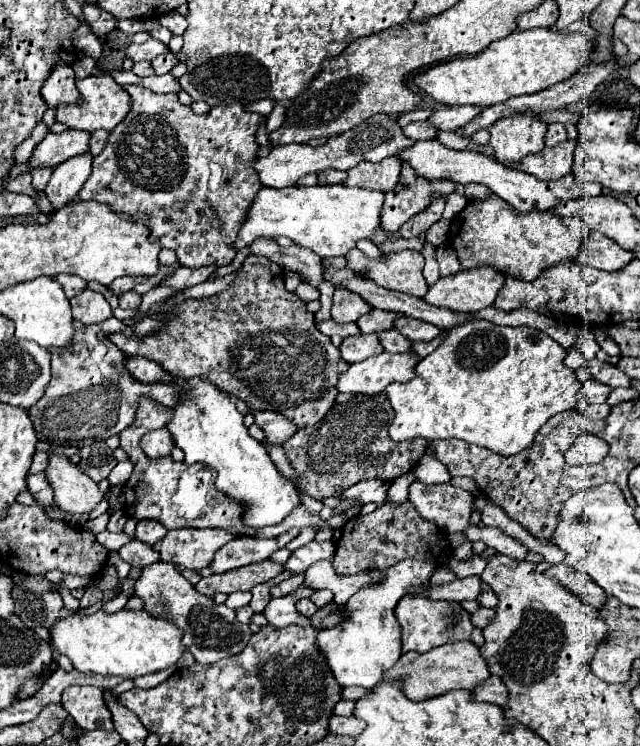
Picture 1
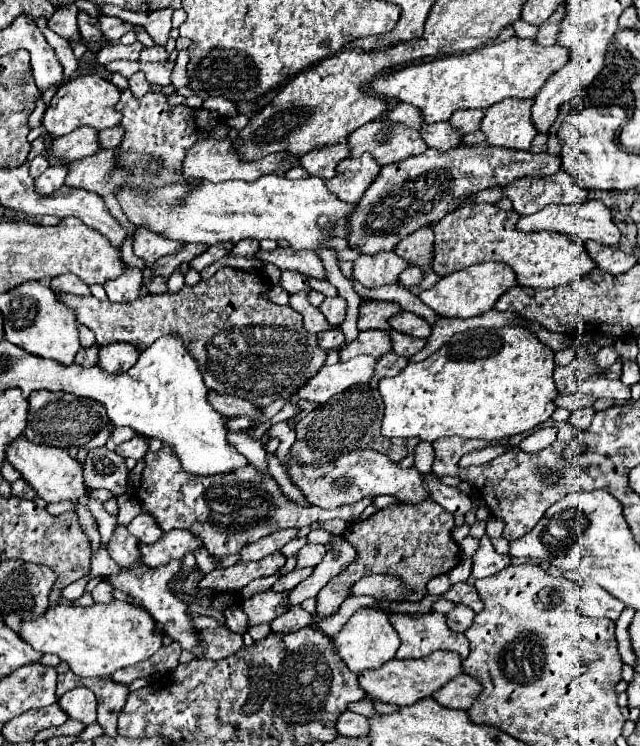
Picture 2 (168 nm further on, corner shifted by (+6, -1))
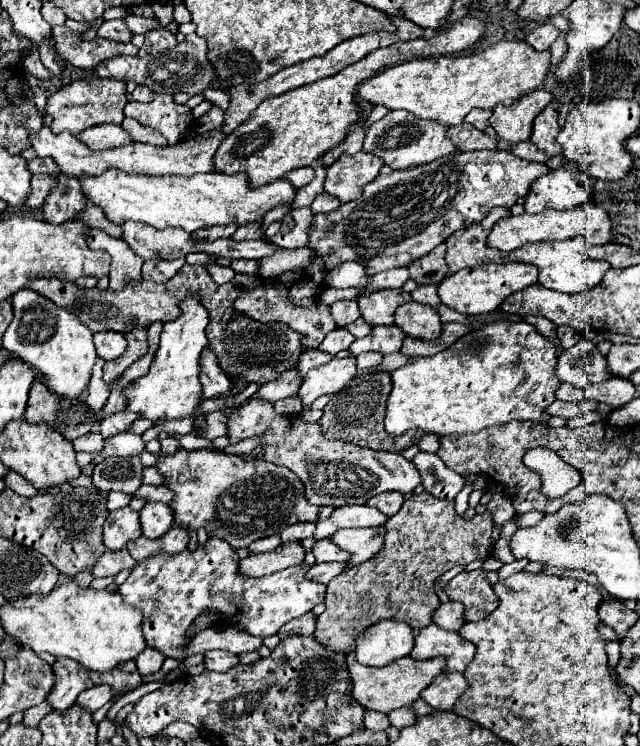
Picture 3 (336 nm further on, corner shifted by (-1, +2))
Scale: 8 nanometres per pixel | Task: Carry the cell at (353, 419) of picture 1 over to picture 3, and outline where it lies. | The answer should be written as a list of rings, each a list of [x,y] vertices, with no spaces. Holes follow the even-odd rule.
[[[365,373],[363,377],[355,377],[341,393],[337,393],[327,407],[323,409],[323,417],[319,425],[323,427],[325,437],[353,441],[355,445],[379,449],[379,451],[403,451],[405,447],[417,443],[423,431],[407,431],[401,435],[389,435],[383,427],[387,395],[391,393],[391,375],[389,373]]]

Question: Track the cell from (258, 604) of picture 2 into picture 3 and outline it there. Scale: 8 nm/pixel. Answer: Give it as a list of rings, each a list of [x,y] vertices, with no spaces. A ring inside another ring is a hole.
[[[209,537],[205,545],[195,551],[177,555],[159,553],[141,561],[127,581],[119,587],[125,603],[143,611],[143,635],[147,647],[153,647],[165,657],[185,661],[185,647],[193,633],[189,627],[205,613],[217,613],[221,623],[229,623],[255,637],[277,635],[277,631],[291,619],[309,613],[317,603],[325,601],[325,585],[307,579],[309,565],[293,565],[281,573],[265,577],[247,577],[239,573],[237,551],[219,537]]]

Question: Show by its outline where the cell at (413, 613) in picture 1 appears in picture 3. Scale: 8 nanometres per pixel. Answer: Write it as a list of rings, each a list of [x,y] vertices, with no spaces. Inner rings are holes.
[[[431,623],[429,627],[421,629],[415,637],[415,647],[411,651],[413,659],[425,661],[433,657],[445,657],[445,671],[465,671],[469,661],[475,655],[473,643],[465,641],[459,633],[445,631]]]

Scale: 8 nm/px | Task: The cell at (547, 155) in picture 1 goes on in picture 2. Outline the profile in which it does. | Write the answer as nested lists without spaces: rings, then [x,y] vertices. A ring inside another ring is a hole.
[[[482,144],[458,146],[446,152],[428,148],[424,154],[408,156],[402,162],[382,166],[382,176],[378,176],[378,180],[374,180],[374,184],[366,190],[366,196],[362,196],[362,200],[358,202],[358,212],[354,212],[354,216],[348,222],[350,224],[348,244],[352,248],[358,248],[362,254],[394,250],[394,244],[398,244],[398,240],[406,238],[410,232],[418,230],[424,224],[438,222],[444,214],[452,212],[460,204],[460,200],[464,200],[474,192],[480,192],[484,188],[494,188],[494,186],[506,186],[514,178],[550,176],[550,174],[556,174],[558,170],[560,170],[560,156],[552,156],[548,152],[534,154],[526,150],[506,150],[506,148],[494,148],[494,146],[482,146]]]

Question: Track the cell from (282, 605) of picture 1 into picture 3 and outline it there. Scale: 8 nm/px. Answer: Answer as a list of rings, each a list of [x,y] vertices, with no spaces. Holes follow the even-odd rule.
[[[385,525],[365,527],[365,529],[339,529],[331,537],[331,541],[345,547],[351,553],[351,559],[347,563],[351,567],[371,559],[383,547]]]

